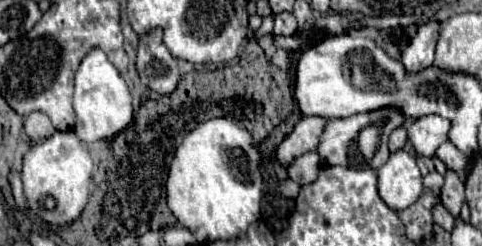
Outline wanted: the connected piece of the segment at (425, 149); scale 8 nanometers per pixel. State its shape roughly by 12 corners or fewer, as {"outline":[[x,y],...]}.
{"outline":[[427,115],[411,123],[415,157],[433,157],[449,121]]}

